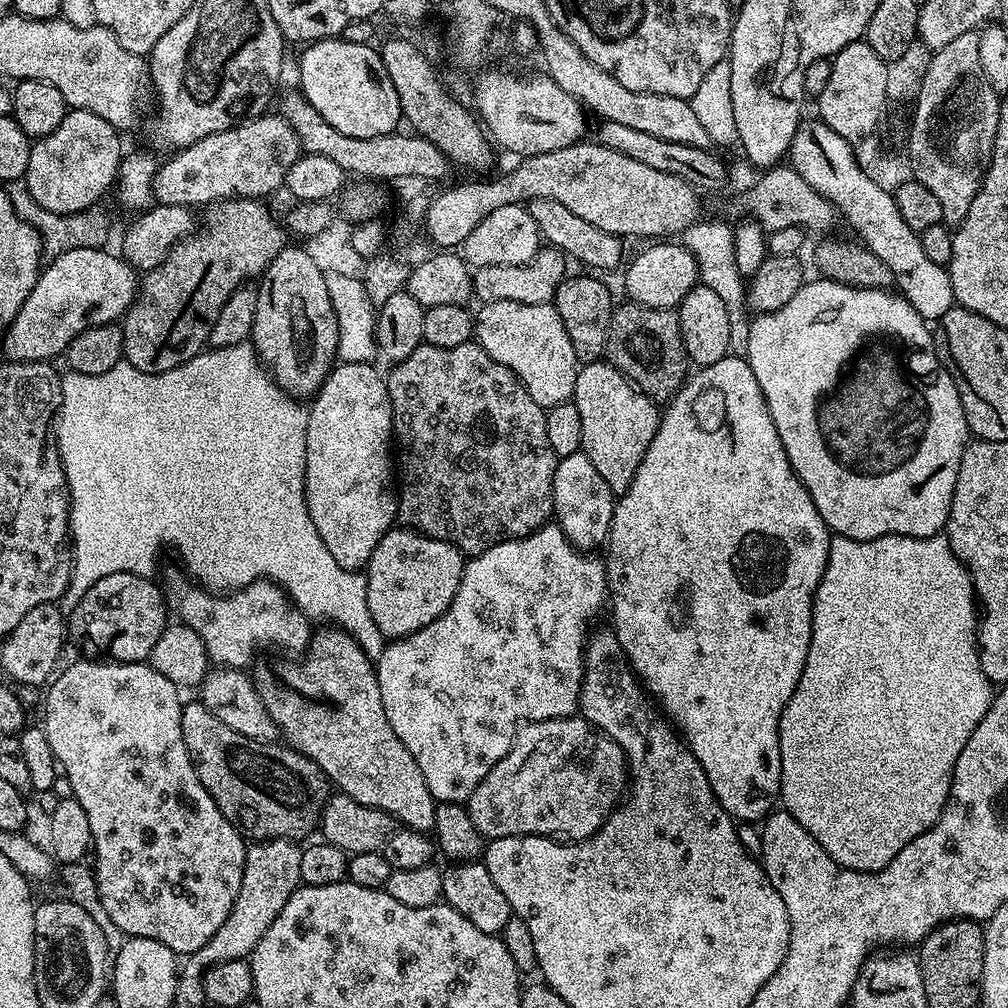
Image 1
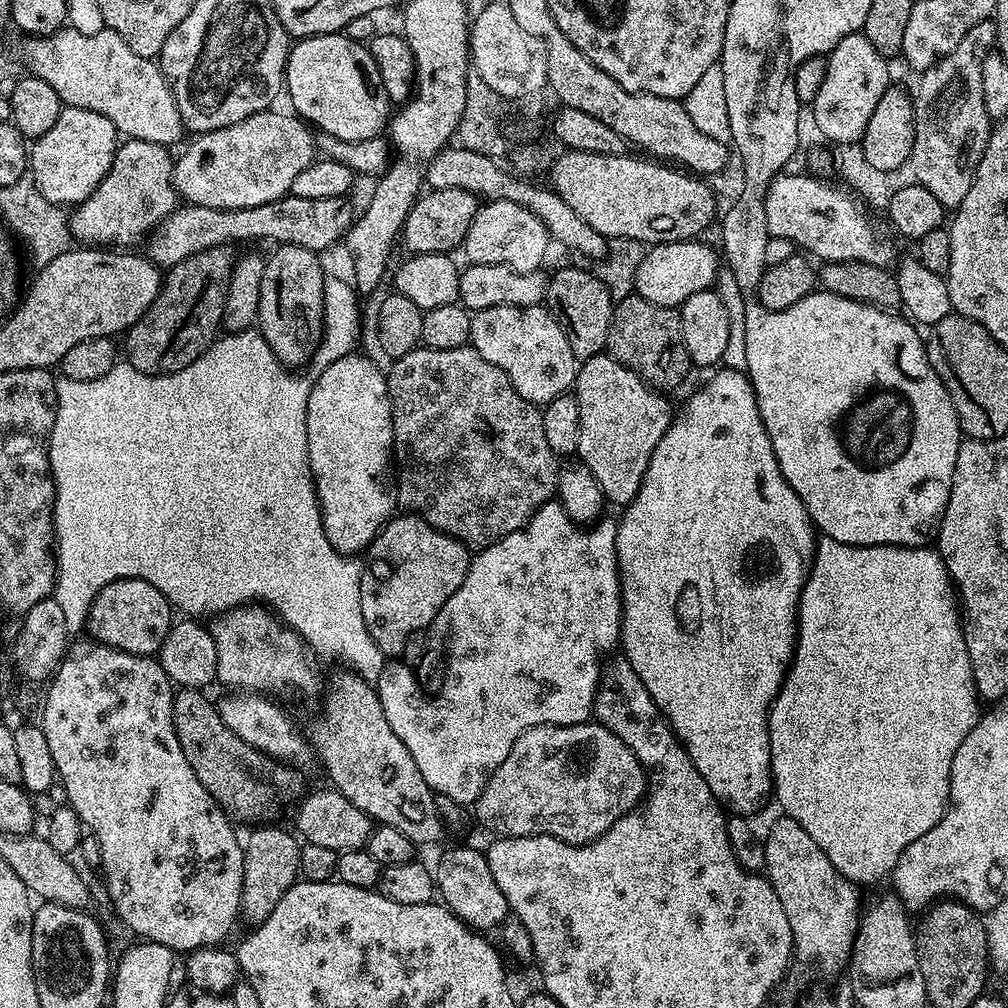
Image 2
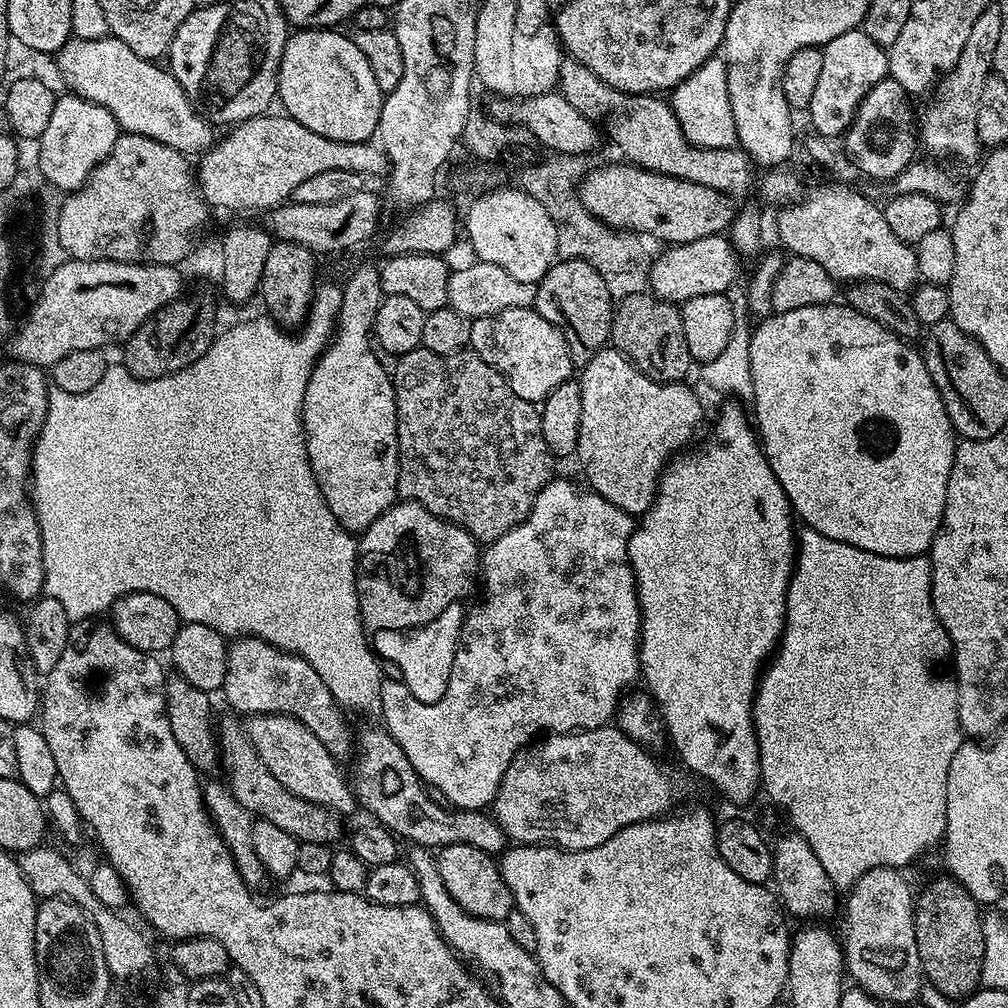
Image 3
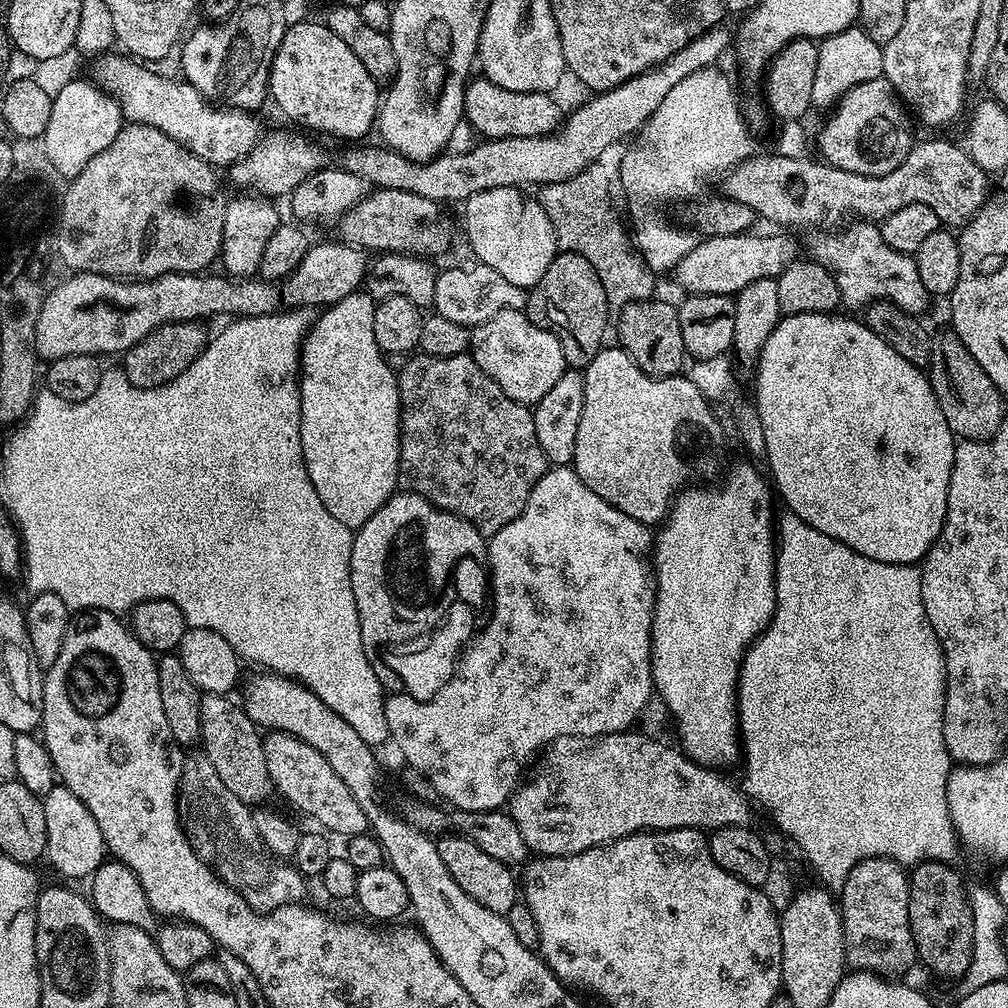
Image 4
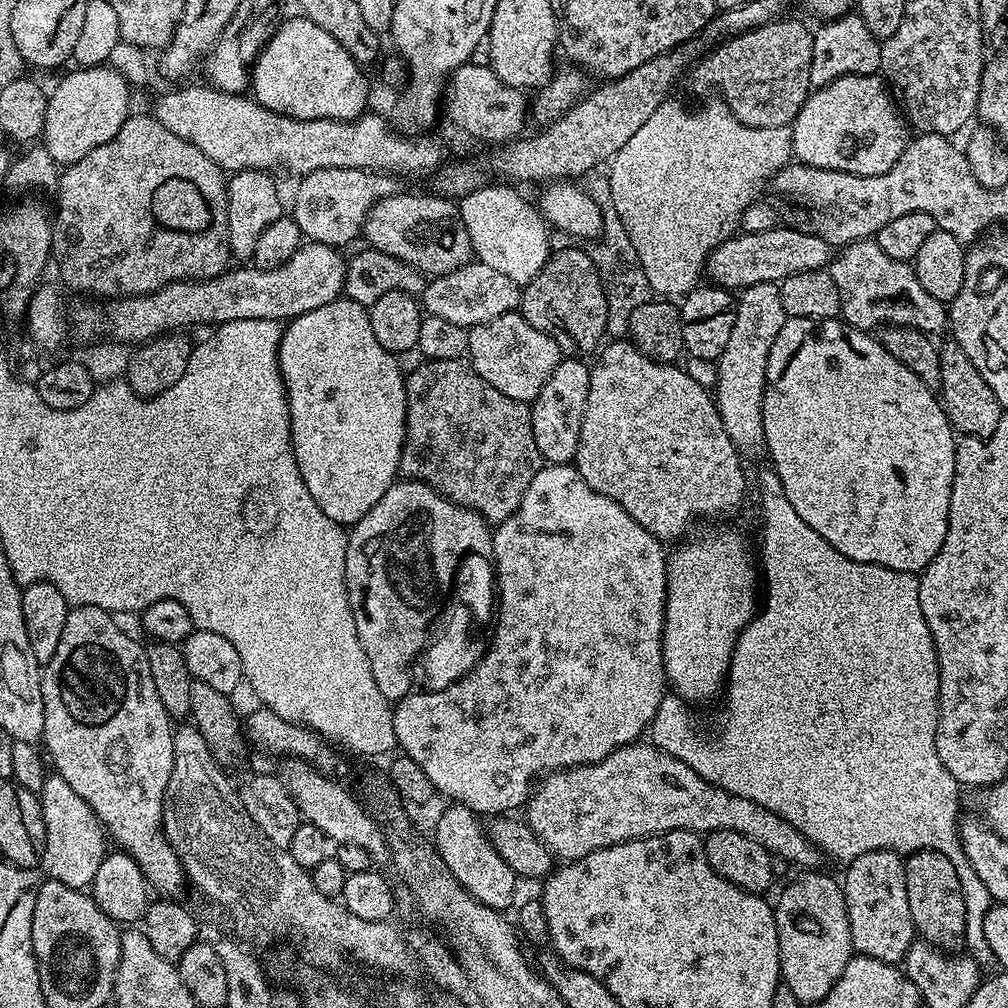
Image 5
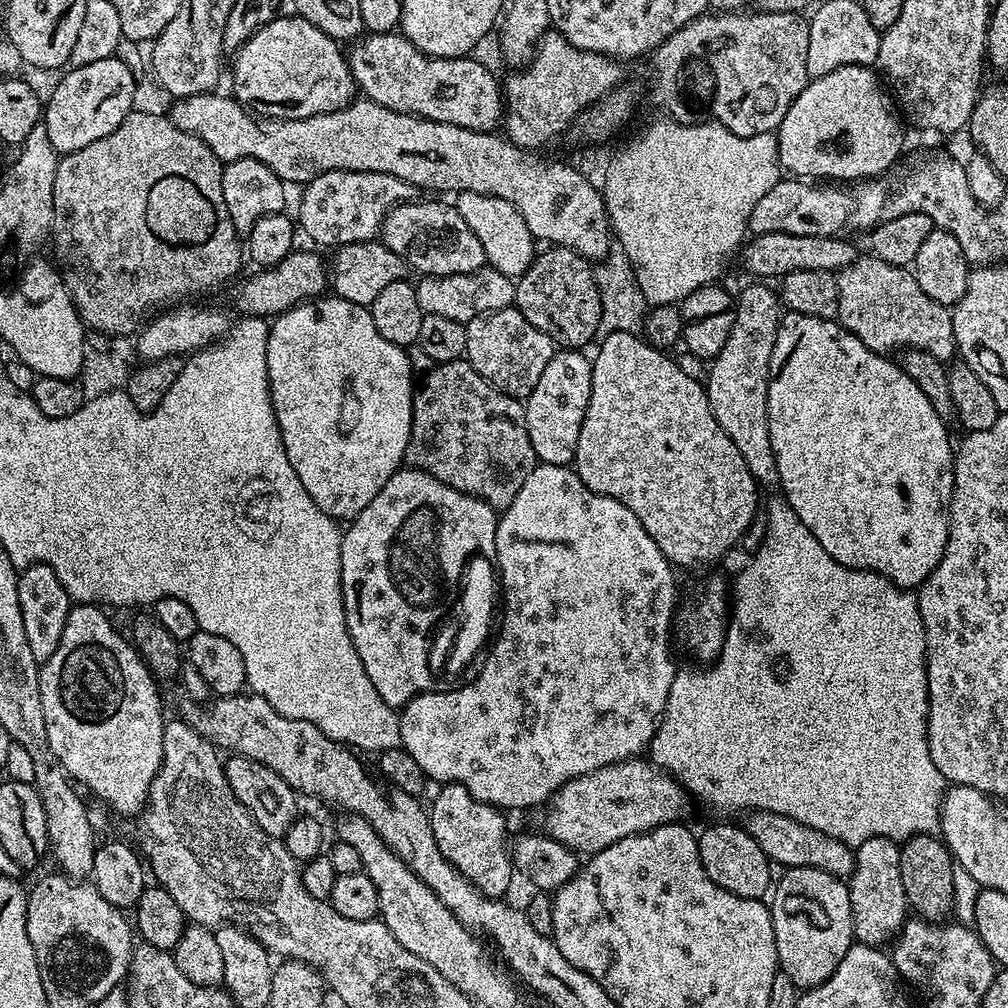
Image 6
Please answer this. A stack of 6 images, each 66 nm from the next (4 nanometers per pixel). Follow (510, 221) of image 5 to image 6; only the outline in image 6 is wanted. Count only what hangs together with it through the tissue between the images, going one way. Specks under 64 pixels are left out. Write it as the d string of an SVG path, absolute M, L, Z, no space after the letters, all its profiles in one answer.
M461 192L455 197L454 207L458 214L462 214L462 218L466 218L466 226L474 230L478 242L482 242L482 250L486 250L486 258L491 268L507 276L519 278L532 265L538 252L538 244L530 234L526 222L522 222L522 214L518 214L513 204L497 196Z

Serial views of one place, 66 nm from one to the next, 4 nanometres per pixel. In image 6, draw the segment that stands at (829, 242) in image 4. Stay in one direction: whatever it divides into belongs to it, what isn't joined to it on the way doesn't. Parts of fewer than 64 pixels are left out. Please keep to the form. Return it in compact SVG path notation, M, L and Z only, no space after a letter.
M860 254L853 264L835 273L835 278L838 286L838 322L846 330L850 330L850 334L862 338L862 342L866 342L870 350L881 354L892 354L895 348L915 350L932 354L934 358L945 362L957 355L951 311L945 305L934 302L934 298L930 298L930 294L926 294L922 286L918 286L915 275L908 268L890 266L890 262L882 262L882 258Z

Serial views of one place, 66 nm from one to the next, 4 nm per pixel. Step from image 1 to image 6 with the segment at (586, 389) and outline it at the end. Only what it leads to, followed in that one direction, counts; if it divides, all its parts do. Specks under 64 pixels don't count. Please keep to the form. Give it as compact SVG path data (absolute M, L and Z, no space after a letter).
M609 332L599 344L596 356L591 357L590 402L578 434L574 471L590 490L622 502L677 569L696 568L722 559L743 538L752 519L757 519L758 485L738 446L730 442L719 415L710 410L705 385L682 374L675 359L648 343L643 335Z

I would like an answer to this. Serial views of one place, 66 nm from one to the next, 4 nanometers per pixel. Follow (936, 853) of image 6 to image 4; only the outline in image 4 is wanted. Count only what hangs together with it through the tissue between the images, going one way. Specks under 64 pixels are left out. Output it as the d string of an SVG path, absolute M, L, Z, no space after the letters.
M924 860L911 869L908 877L909 917L911 936L915 940L917 957L931 970L944 978L965 977L973 960L974 918L968 901L969 885L952 869L951 863L943 860Z

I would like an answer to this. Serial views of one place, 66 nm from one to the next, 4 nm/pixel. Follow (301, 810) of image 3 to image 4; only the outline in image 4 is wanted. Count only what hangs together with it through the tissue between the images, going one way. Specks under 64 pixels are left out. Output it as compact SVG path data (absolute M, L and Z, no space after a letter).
M213 692L200 697L200 738L204 744L203 755L207 756L210 766L218 773L218 778L234 798L249 806L260 806L268 795L273 795L272 779L266 766L264 736L258 725L245 714L243 707L232 701L231 695L219 696Z

